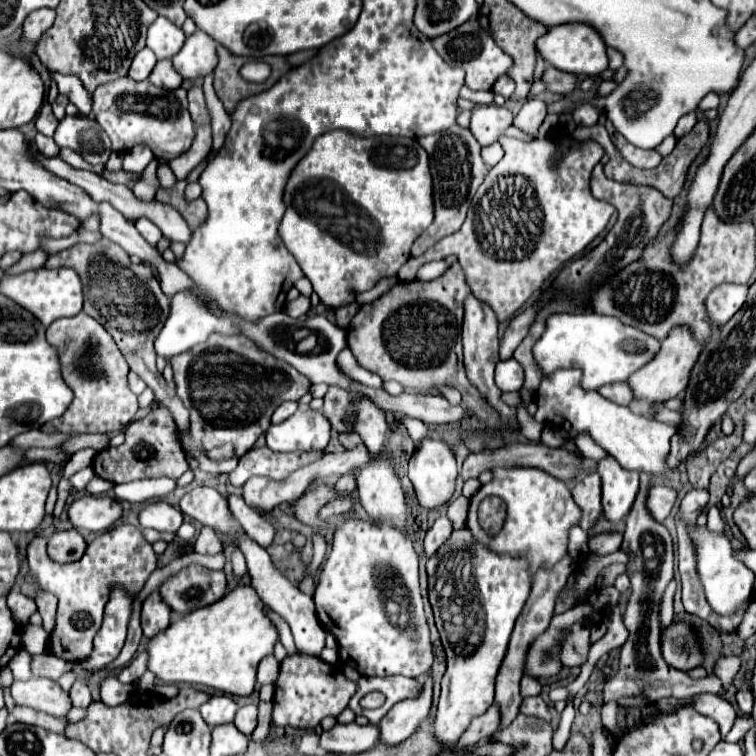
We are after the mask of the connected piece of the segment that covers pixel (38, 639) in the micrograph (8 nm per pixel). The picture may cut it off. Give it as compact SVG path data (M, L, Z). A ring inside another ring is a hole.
M29 624L25 630L23 630L23 648L31 655L42 654L47 647L47 632L39 626L33 626Z

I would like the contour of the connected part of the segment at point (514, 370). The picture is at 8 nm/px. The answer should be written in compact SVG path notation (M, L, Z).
M511 358L505 362L497 362L495 366L495 384L501 392L517 392L523 386L523 368Z

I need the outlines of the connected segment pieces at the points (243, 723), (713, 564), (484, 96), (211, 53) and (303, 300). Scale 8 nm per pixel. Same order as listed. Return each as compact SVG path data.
M247 704L247 706L241 706L235 714L235 720L233 724L243 732L243 734L251 734L257 726L257 706L255 704Z
M697 528L693 530L693 542L697 548L697 572L703 582L707 602L719 614L733 614L735 608L753 594L755 574L733 558L733 548L725 534L713 534L707 528Z
M463 86L461 88L461 98L471 100L475 104L493 104L493 92L491 90L487 90L487 92L473 92L467 86Z
M197 30L185 40L179 54L173 56L173 66L183 78L189 78L189 80L203 78L211 74L217 66L215 48L217 48L217 42L203 30Z
M297 296L293 302L287 302L285 304L285 312L293 318L299 318L299 316L305 316L311 308L311 302L307 296Z

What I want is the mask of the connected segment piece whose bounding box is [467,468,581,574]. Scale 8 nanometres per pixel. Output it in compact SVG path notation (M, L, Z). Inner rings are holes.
M495 468L493 482L481 486L479 492L471 498L467 526L471 528L475 538L491 550L527 558L531 564L531 574L535 574L541 564L547 564L551 568L567 554L567 534L573 524L579 524L579 518L581 510L573 502L571 490L565 482L537 468ZM487 496L499 496L507 504L505 524L495 536L487 534L477 520L477 508Z

